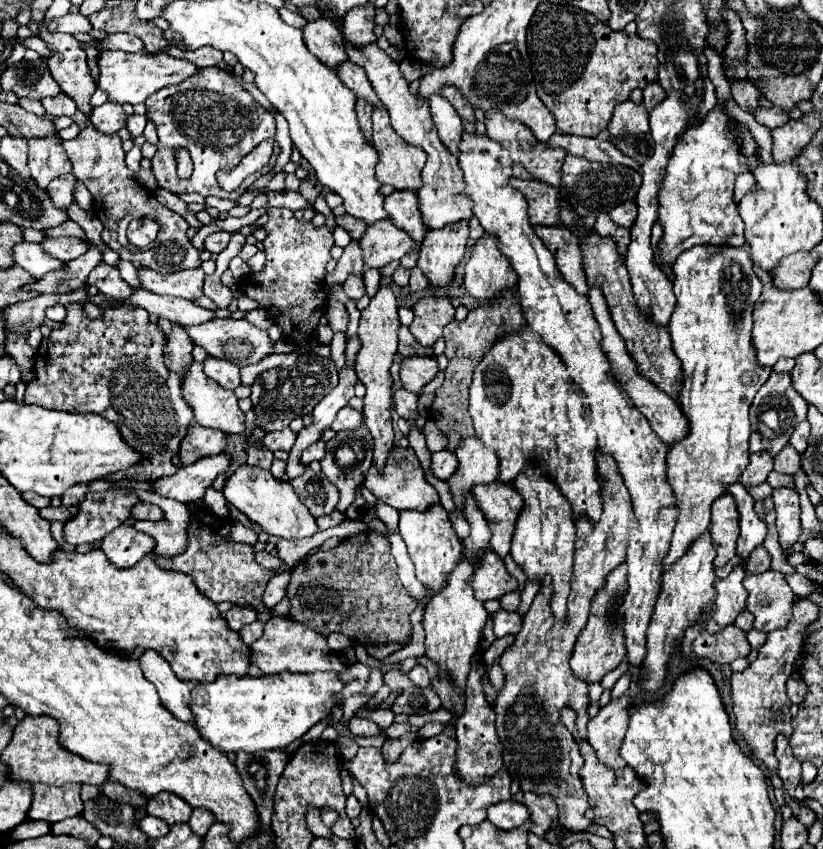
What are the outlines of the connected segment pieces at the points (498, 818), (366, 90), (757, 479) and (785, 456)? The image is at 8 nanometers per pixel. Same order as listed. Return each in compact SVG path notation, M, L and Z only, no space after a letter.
M514 800L498 802L488 808L488 820L502 830L512 830L518 828L524 820L528 820L528 808Z
M344 62L338 70L338 76L356 94L356 98L364 98L372 106L376 106L380 102L370 80L366 80L366 72L362 66L358 66L354 62Z
M768 452L750 454L750 464L746 466L746 472L742 472L740 482L746 488L752 488L752 486L758 486L758 484L766 482L770 472L772 472L772 456Z
M786 444L786 448L774 458L774 470L788 474L788 476L794 476L798 470L802 470L800 454L790 444Z

